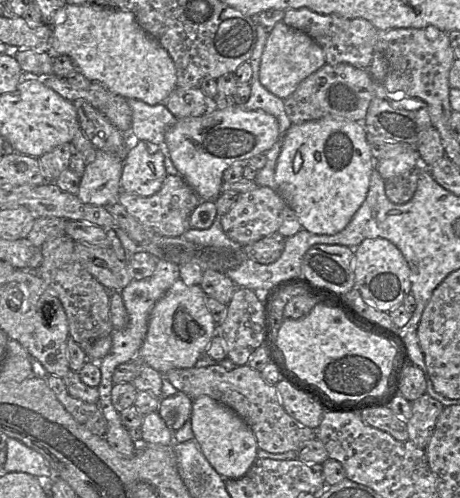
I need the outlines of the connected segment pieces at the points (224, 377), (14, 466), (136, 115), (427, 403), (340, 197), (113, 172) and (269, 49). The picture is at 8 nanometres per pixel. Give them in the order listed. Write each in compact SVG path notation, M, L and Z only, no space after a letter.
M248 365L237 366L227 370L222 366L192 367L171 369L165 375L178 390L192 399L207 395L212 399L233 409L252 429L258 447L270 453L297 451L307 441L316 438L316 431L301 425L283 408L275 386L267 384L260 371Z
M8 438L7 457L3 468L6 473L25 472L33 476L50 477L52 482L59 475L42 454L15 438Z
M134 98L127 99L132 111L132 126L129 136L133 140L144 140L164 146L166 130L174 125L177 118L163 103L149 105Z
M427 393L411 402L411 407L412 416L406 422L408 439L416 447L426 449L444 407Z
M322 118L291 124L276 162L276 191L294 210L302 229L334 235L346 228L365 201L374 160L361 122Z
M97 150L95 160L85 166L77 197L86 204L108 207L117 201L124 160Z
M277 22L268 32L267 41L261 55L259 80L269 92L285 99L309 75L326 64L320 45L305 32Z

